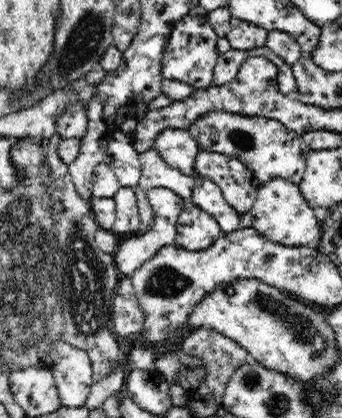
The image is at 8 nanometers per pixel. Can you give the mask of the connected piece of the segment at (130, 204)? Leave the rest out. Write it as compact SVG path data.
M121 186L112 198L116 204L116 220L109 230L114 234L137 231L140 215L134 188Z

